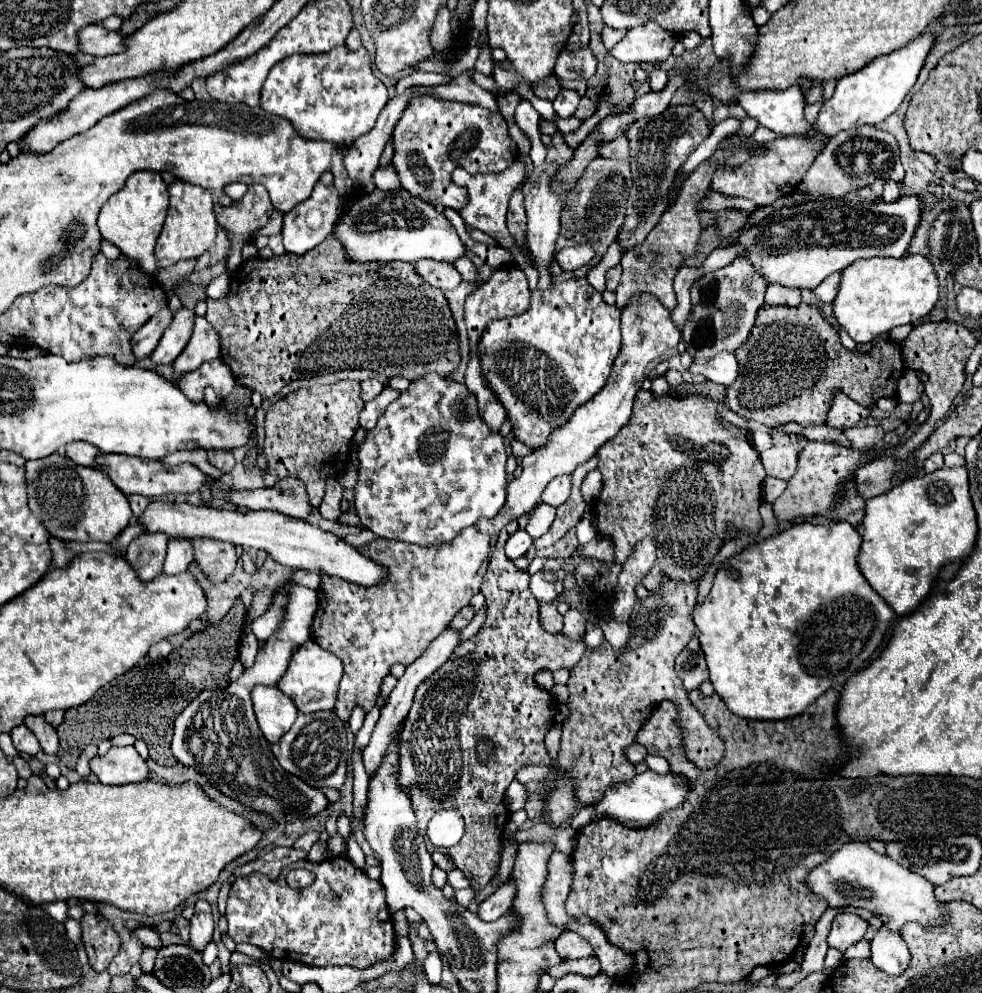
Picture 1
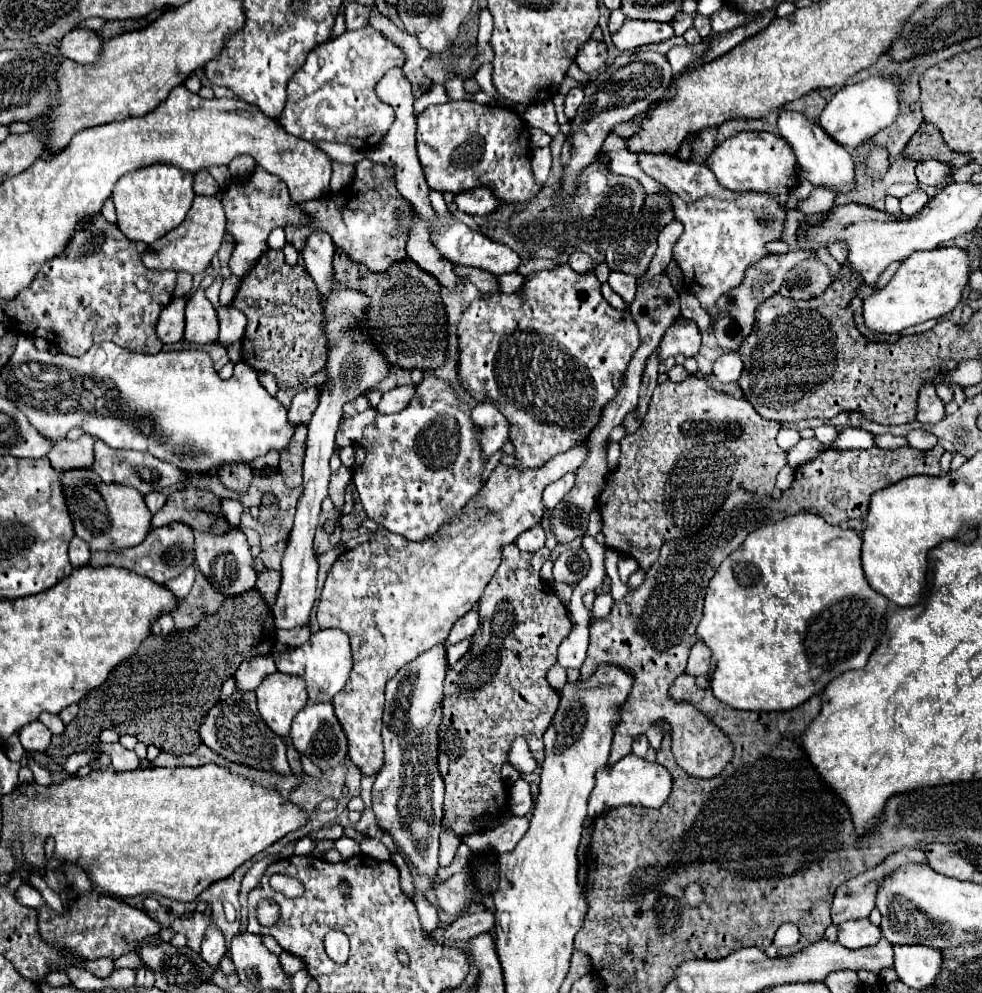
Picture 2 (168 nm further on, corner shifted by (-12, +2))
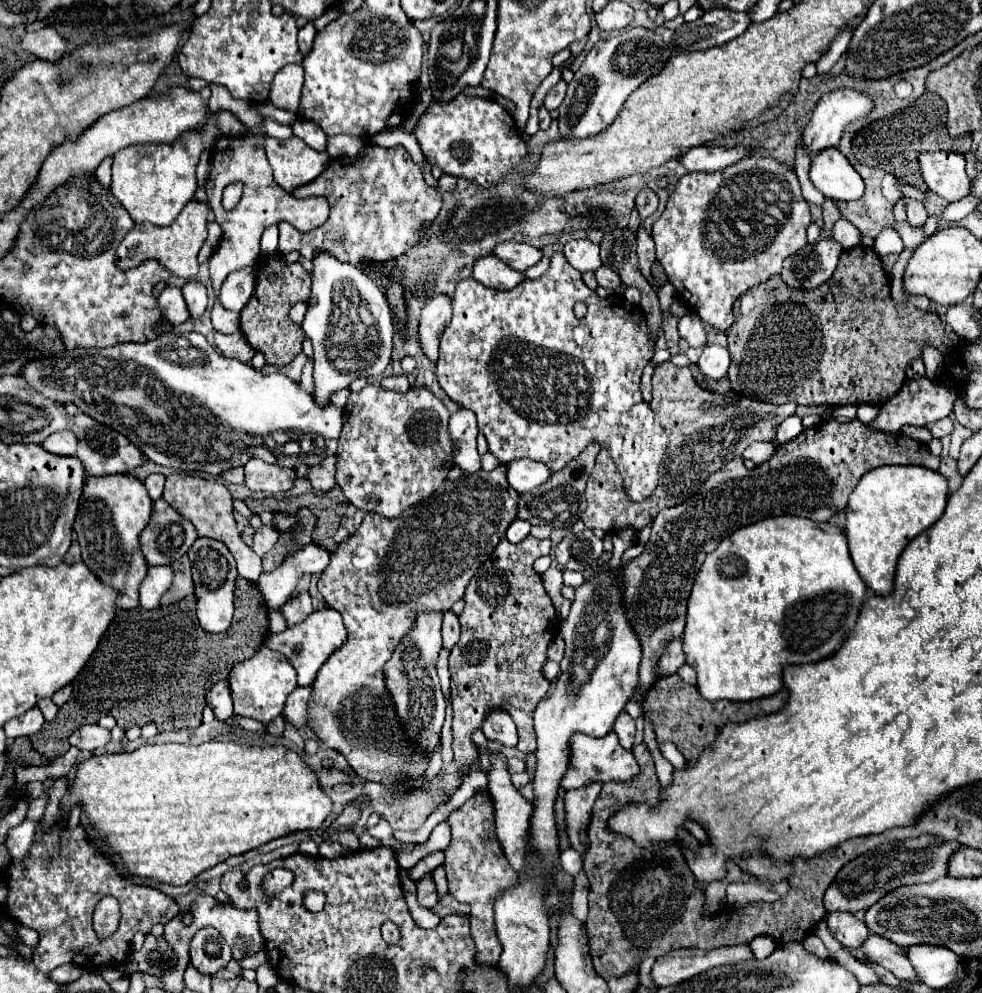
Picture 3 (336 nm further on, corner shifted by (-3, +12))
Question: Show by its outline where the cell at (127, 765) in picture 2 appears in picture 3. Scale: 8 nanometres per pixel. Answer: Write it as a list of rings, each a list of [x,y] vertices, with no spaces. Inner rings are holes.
[[[81,726],[79,730],[75,730],[71,736],[69,736],[69,744],[79,748],[79,750],[97,750],[97,748],[103,748],[107,742],[109,742],[109,730],[101,728],[101,726]]]

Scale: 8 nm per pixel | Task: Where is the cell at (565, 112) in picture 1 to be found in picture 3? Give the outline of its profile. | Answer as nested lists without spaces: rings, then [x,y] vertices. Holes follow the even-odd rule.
[[[559,80],[559,82],[547,92],[547,96],[545,96],[545,100],[543,100],[543,106],[545,106],[547,110],[557,110],[559,104],[563,102],[565,90],[567,90],[567,84],[565,84],[563,80]]]

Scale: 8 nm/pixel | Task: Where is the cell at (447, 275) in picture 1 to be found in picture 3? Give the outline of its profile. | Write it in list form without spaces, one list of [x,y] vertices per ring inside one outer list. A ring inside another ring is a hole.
[[[497,256],[479,258],[473,268],[473,278],[489,288],[495,288],[495,290],[511,290],[517,284],[521,284],[523,280],[527,280],[525,274],[513,270]]]

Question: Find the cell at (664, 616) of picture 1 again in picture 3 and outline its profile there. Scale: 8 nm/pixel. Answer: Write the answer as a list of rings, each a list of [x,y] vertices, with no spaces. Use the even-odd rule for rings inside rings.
[[[855,418],[851,422],[829,420],[819,426],[807,428],[795,440],[791,440],[783,446],[777,446],[773,456],[767,462],[755,466],[753,470],[747,470],[743,464],[743,458],[735,456],[733,460],[729,460],[723,466],[723,470],[711,474],[711,478],[707,478],[707,482],[699,488],[699,492],[695,496],[691,496],[683,504],[661,510],[657,514],[657,518],[653,520],[653,532],[645,546],[645,552],[639,558],[631,560],[623,568],[623,604],[627,610],[627,618],[633,624],[635,632],[641,640],[641,646],[643,646],[643,660],[641,660],[641,668],[639,668],[639,678],[643,682],[643,688],[647,690],[655,682],[655,664],[657,664],[659,656],[663,654],[665,644],[671,638],[683,636],[685,616],[687,616],[687,600],[689,600],[693,580],[695,580],[705,556],[709,552],[713,552],[723,538],[731,536],[741,526],[749,526],[759,520],[765,520],[771,516],[783,516],[783,514],[811,518],[813,522],[827,522],[833,514],[841,512],[847,506],[849,494],[855,490],[861,476],[865,472],[869,472],[871,468],[885,466],[885,464],[917,464],[917,466],[937,470],[939,460],[941,458],[933,456],[927,450],[927,444],[907,438],[903,434],[871,430],[859,418]]]

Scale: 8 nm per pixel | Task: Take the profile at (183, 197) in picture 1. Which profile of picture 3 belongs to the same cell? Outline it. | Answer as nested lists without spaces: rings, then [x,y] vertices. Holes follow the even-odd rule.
[[[191,200],[183,212],[173,220],[171,226],[159,228],[153,224],[135,224],[135,228],[123,238],[123,242],[117,246],[115,254],[115,266],[119,270],[131,270],[137,268],[145,260],[157,260],[167,268],[171,276],[191,280],[197,276],[199,264],[197,264],[197,254],[207,238],[207,206],[203,202]]]

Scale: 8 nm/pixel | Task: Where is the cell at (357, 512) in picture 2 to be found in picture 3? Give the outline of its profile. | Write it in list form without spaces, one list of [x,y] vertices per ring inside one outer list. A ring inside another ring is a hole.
[[[335,486],[325,494],[303,494],[297,498],[281,498],[281,500],[271,498],[265,502],[265,508],[283,514],[295,514],[299,508],[309,508],[317,516],[313,542],[333,552],[333,548],[337,548],[333,536],[341,524],[341,518],[345,516],[347,504],[349,504],[347,498],[339,490],[339,486]]]

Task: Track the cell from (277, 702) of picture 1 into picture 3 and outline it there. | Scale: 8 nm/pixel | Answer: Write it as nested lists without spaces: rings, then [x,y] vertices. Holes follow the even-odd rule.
[[[265,644],[255,652],[255,656],[233,664],[229,672],[229,690],[233,696],[233,706],[239,716],[247,716],[253,720],[259,720],[263,724],[271,722],[275,716],[283,714],[283,704],[291,690],[297,688],[297,674],[287,658],[283,658],[279,652],[271,652]]]

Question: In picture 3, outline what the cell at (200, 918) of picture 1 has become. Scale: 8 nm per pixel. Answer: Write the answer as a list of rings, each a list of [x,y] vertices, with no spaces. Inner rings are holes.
[[[201,928],[191,940],[191,964],[197,972],[213,976],[231,960],[231,948],[215,928]]]

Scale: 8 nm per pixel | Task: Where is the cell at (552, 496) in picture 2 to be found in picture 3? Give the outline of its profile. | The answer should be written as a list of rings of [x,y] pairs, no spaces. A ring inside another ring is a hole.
[[[511,460],[507,466],[507,482],[517,492],[529,492],[541,486],[549,476],[551,470],[543,462],[535,460]]]

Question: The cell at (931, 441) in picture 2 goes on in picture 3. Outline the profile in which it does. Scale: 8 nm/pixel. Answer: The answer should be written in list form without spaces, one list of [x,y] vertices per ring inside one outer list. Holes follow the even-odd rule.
[[[945,418],[945,420],[939,420],[939,422],[931,424],[931,426],[927,426],[927,428],[933,432],[933,438],[943,438],[943,436],[953,432],[953,420]]]

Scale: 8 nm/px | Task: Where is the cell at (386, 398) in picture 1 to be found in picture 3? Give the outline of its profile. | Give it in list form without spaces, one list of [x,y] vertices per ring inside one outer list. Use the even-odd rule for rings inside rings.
[[[405,374],[383,378],[381,380],[381,386],[387,388],[387,390],[393,390],[393,392],[407,392],[409,390],[409,382],[407,382],[407,376]]]

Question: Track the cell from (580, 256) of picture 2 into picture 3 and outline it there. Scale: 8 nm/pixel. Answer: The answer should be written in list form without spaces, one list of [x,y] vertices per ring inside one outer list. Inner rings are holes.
[[[569,240],[563,248],[563,254],[567,262],[579,270],[579,272],[595,272],[601,266],[599,258],[599,246],[593,244],[591,240]]]

